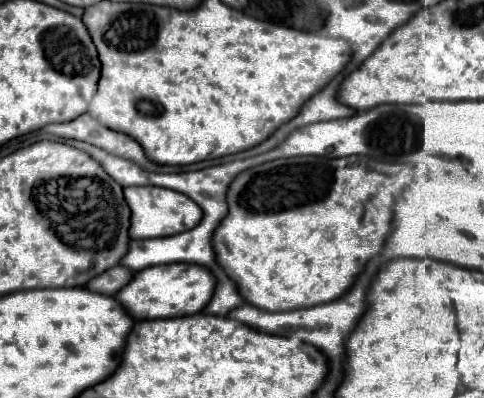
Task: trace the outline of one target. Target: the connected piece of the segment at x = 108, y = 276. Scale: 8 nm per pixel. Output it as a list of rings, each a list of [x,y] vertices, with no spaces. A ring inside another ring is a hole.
[[[117,266],[117,268],[109,268],[109,272],[103,272],[101,276],[95,276],[93,280],[89,280],[87,288],[99,294],[111,294],[115,296],[129,280],[133,278],[133,272],[125,266]]]

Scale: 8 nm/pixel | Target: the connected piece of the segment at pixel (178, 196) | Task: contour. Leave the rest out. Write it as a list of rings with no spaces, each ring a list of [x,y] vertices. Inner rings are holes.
[[[129,186],[125,188],[125,198],[129,200],[129,208],[133,212],[129,228],[129,234],[133,238],[163,238],[181,234],[195,228],[203,218],[203,210],[189,196],[175,190],[165,190],[157,186]]]

